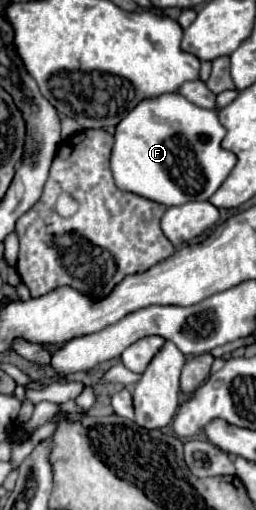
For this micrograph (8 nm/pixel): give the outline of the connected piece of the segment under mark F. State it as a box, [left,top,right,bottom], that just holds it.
[110,93,236,207]

